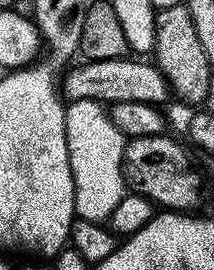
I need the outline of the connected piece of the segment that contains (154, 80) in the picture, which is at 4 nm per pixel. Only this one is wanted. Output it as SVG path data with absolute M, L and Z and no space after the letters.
M132 57L114 58L113 60L101 60L82 63L69 71L59 84L62 97L70 103L77 100L93 99L105 104L112 104L119 101L141 101L141 103L153 104L156 106L168 98L170 99L170 86L165 80L163 73L158 66L150 61Z

